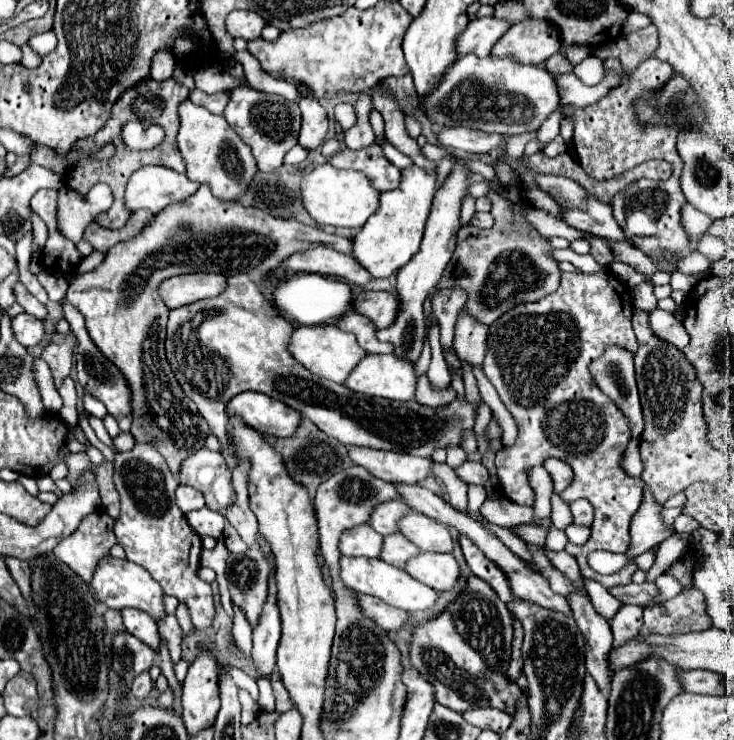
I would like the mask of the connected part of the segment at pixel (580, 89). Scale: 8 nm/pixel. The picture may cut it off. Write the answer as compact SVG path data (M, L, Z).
M607 70L605 78L597 84L597 86L585 86L583 82L579 82L577 76L573 74L559 74L555 76L557 80L557 92L559 92L559 106L555 110L555 118L563 118L563 110L569 106L589 106L595 104L599 98L603 98L611 88L615 88L617 84L621 84L621 74Z

